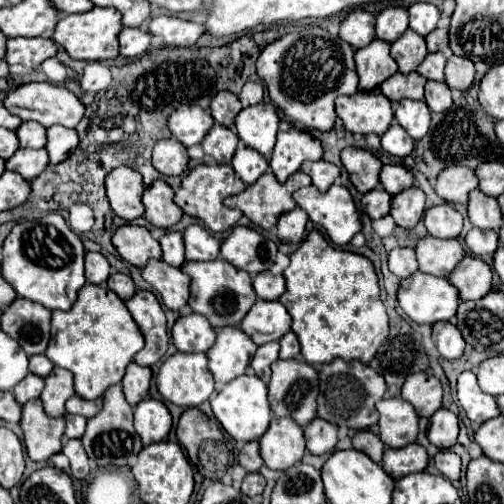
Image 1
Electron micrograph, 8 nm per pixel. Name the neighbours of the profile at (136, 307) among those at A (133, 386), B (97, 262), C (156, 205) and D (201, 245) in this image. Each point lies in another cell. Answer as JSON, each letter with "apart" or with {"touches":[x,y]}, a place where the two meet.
{"A":{"touches":[141,364]},"B":"apart","C":"apart","D":"apart"}

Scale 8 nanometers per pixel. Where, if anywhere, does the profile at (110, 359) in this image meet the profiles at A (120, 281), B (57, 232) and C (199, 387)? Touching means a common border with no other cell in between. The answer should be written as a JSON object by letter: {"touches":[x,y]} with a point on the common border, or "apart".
{"A":{"touches":[114,292]},"B":{"touches":[73,303]},"C":"apart"}

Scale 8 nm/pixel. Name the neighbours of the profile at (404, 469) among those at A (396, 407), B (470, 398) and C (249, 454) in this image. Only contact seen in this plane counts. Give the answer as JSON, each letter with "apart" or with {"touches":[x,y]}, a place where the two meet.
{"A":{"touches":[400,446]},"B":"apart","C":"apart"}

